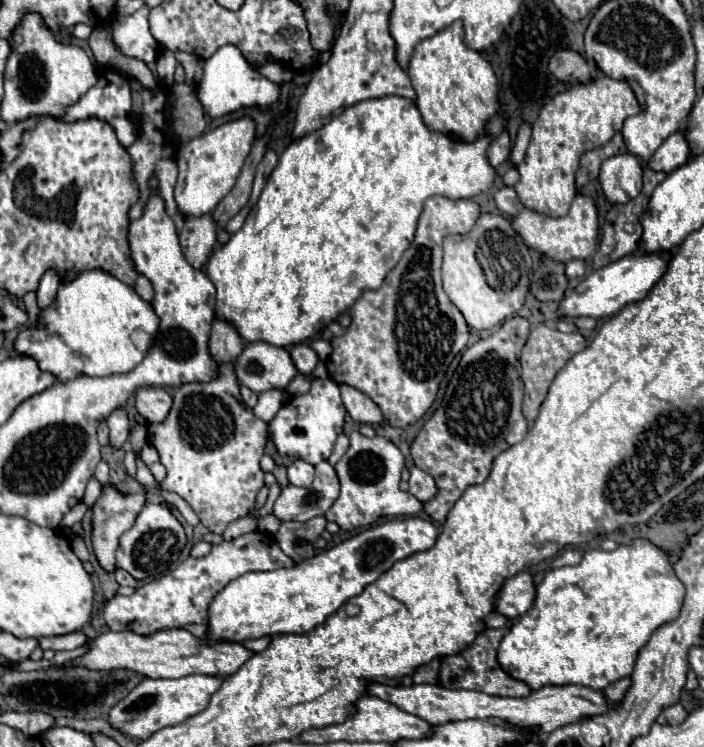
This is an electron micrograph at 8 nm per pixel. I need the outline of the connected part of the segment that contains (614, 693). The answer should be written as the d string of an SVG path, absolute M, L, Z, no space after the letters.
M621 678L621 680L613 682L613 684L609 684L609 686L603 690L603 694L607 696L607 700L619 702L619 700L625 696L625 692L627 692L629 686L631 686L631 680L629 680L629 678Z

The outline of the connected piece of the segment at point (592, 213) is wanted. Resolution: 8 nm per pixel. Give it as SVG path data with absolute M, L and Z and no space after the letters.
M577 194L571 202L571 208L561 218L551 218L533 210L523 210L519 216L513 218L511 226L521 234L523 242L535 248L539 254L545 254L557 262L569 262L573 258L589 260L597 248L597 234L599 234L599 220L597 220L597 206L593 198Z

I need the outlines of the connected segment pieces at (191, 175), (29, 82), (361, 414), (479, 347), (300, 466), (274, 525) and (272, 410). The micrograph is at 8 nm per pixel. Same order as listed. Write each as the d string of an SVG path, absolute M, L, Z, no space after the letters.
M241 118L227 122L207 134L189 140L177 154L177 184L175 184L175 202L183 216L199 218L219 204L219 200L233 188L239 170L251 150L255 140L255 124L251 118Z
M25 12L11 34L11 54L5 66L5 98L1 104L1 118L5 122L23 120L35 114L61 116L63 108L77 102L97 82L95 66L79 46L65 46L57 42L43 16Z
M341 384L339 388L341 388L343 404L349 410L349 416L353 418L353 422L359 422L359 424L387 424L387 420L381 414L381 408L369 396L365 396L363 392L359 392L359 390L355 390L347 384Z
M515 316L505 320L495 334L467 348L441 406L411 444L415 466L431 474L437 482L437 496L423 508L439 524L445 524L447 514L469 486L485 482L493 458L521 442L527 434L527 420L521 414L523 382L519 376L519 352L527 336L529 322Z
M295 460L295 462L289 466L287 474L289 474L289 482L291 482L293 486L309 486L309 484L313 482L315 470L313 470L313 466L307 464L305 460Z
M269 514L269 516L265 516L265 518L259 518L259 530L261 532L267 532L267 534L275 534L277 532L277 528L279 528L279 520L273 516L273 514Z
M281 390L261 392L261 394L259 394L259 402L257 402L257 406L253 408L253 412L255 412L263 422L271 422L271 420L275 418L275 414L279 412L279 408L281 408L281 396L283 396Z

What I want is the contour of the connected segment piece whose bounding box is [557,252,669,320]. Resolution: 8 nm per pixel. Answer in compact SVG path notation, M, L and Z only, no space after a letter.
M635 252L631 256L625 256L617 262L611 262L605 268L595 270L589 274L583 282L575 286L575 290L565 296L559 304L557 318L577 318L577 316L591 316L591 318L607 318L617 314L623 306L637 302L647 296L647 292L653 288L653 284L661 278L667 266L667 254L643 254Z

